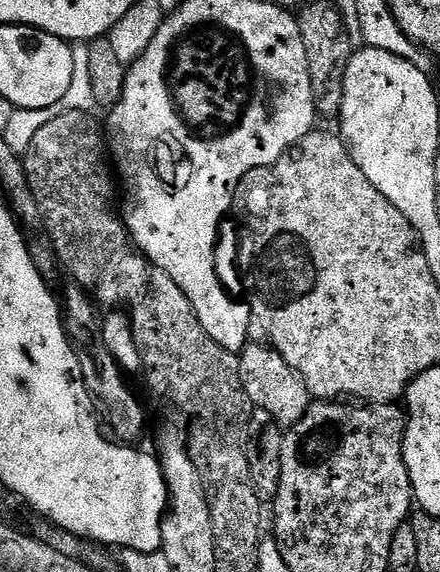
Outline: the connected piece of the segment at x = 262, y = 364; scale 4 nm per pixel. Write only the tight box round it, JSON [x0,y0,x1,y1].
[238,344,313,427]

